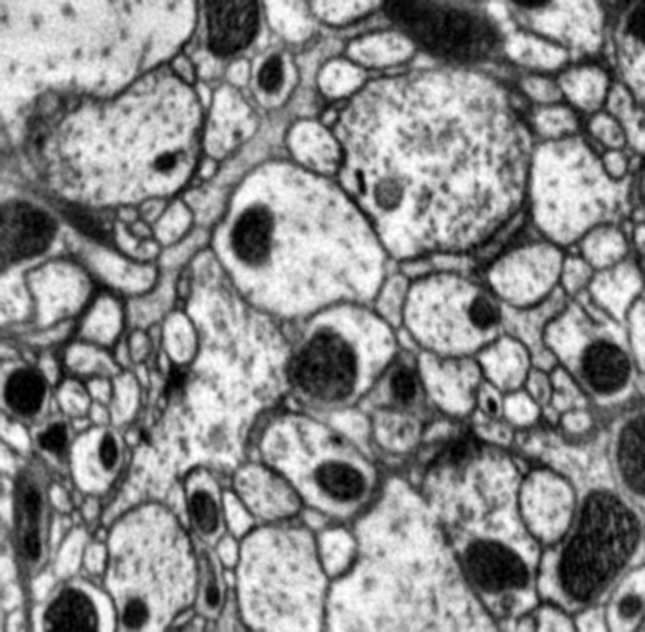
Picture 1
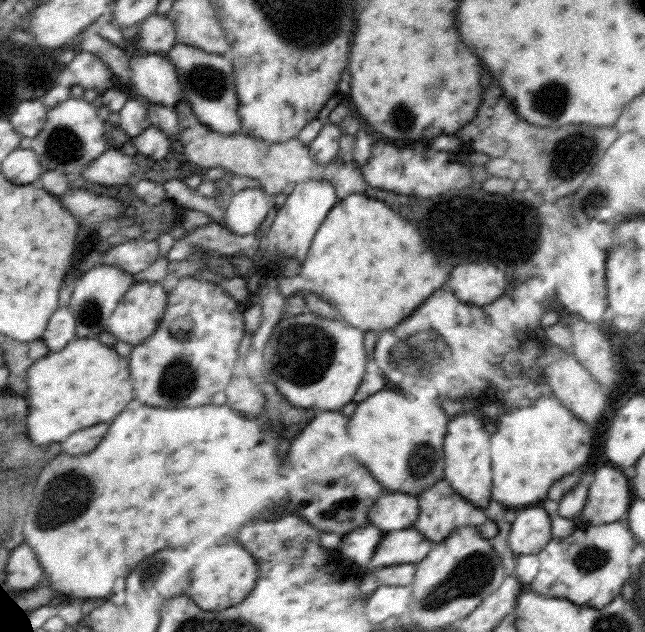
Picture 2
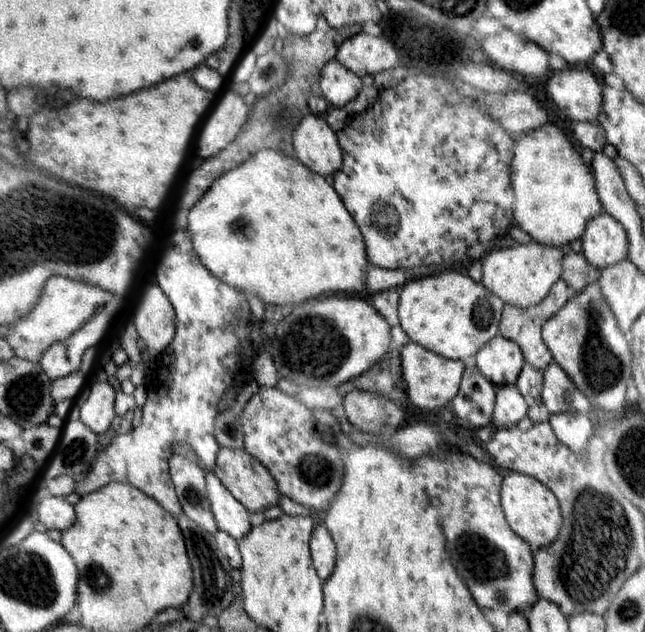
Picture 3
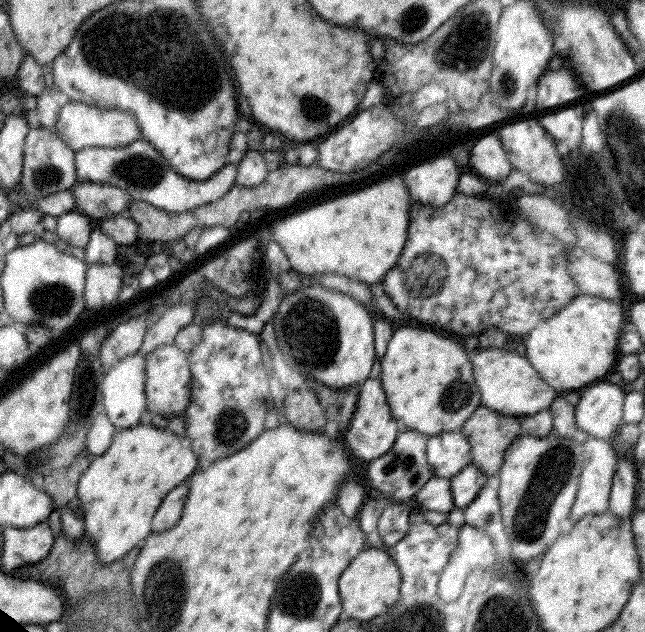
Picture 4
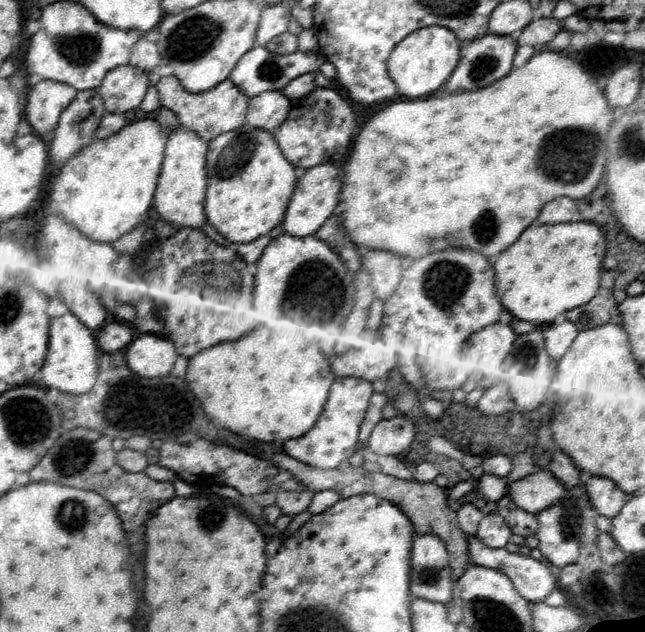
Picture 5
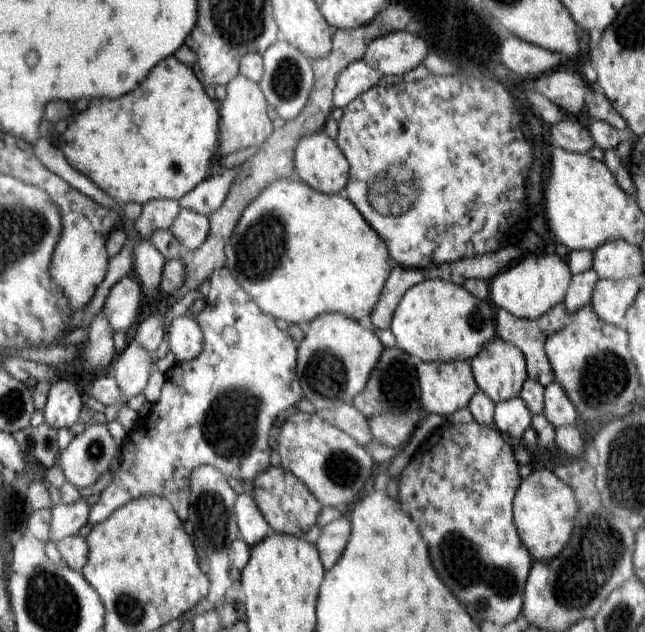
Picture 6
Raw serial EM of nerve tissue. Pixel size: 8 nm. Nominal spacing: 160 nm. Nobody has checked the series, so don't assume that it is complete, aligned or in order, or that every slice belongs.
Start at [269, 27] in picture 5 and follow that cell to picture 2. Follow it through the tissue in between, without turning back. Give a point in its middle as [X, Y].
[386, 603]

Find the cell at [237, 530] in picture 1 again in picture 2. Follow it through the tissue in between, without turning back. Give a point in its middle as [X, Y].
[97, 291]

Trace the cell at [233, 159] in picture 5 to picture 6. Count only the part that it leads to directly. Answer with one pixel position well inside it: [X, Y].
[435, 321]

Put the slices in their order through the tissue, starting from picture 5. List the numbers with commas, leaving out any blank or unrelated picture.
5, 2, 4, 3, 1, 6

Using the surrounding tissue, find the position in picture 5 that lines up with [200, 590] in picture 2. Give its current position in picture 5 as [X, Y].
[449, 47]

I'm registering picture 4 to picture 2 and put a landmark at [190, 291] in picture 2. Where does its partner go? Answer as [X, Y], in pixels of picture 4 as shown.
[196, 324]

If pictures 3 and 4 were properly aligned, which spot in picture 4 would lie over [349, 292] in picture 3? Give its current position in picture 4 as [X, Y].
[356, 307]

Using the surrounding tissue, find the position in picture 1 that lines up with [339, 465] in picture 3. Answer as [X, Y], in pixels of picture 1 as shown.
[364, 479]

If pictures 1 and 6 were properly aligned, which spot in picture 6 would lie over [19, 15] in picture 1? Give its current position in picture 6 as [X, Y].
[15, 13]

